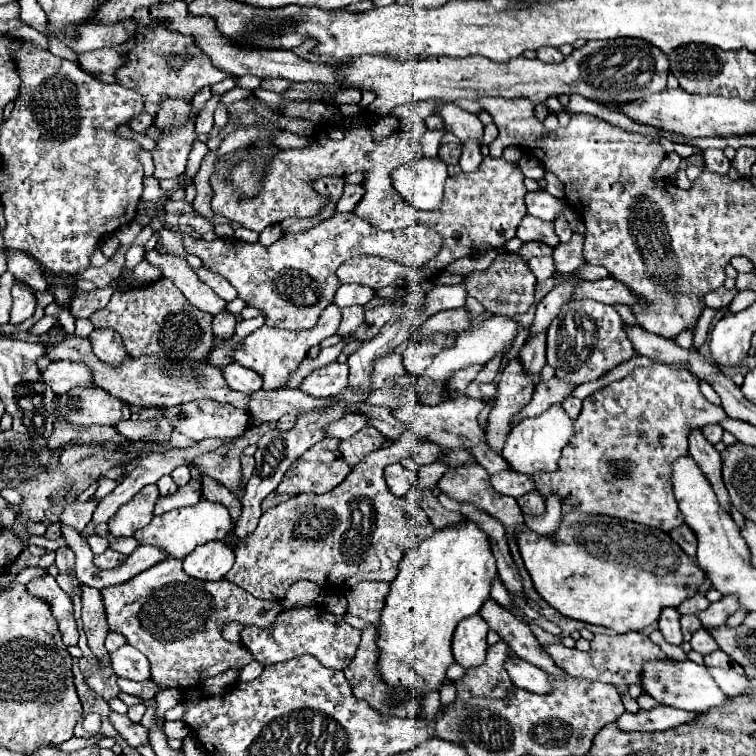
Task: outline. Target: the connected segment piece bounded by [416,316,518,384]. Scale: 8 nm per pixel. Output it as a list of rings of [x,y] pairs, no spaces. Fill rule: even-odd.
[[[494,316],[486,322],[482,322],[480,326],[472,326],[468,332],[462,332],[458,338],[456,338],[456,346],[450,348],[450,350],[442,350],[430,368],[426,368],[426,372],[416,378],[416,382],[420,384],[442,384],[448,376],[452,376],[454,372],[462,370],[462,368],[468,368],[472,364],[486,364],[490,358],[494,358],[496,354],[506,354],[512,346],[512,340],[516,338],[518,334],[518,324],[508,318],[508,316]]]

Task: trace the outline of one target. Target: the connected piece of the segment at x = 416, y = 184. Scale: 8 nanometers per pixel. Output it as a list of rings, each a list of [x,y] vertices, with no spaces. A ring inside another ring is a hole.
[[[418,158],[392,170],[394,188],[420,210],[434,210],[442,204],[446,178],[446,164],[440,158]]]

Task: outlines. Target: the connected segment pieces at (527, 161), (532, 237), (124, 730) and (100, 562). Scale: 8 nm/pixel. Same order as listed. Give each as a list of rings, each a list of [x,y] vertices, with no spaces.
[[[524,154],[524,156],[518,160],[518,166],[520,166],[520,170],[522,170],[522,174],[524,174],[526,178],[536,181],[538,181],[540,178],[544,178],[544,166],[542,166],[542,164],[540,164],[540,160],[536,160],[534,156]]]
[[[530,214],[524,216],[524,220],[518,226],[518,234],[516,234],[522,242],[544,242],[550,248],[556,248],[560,244],[556,232],[554,232],[554,224],[542,222],[540,218],[534,218]]]
[[[112,712],[110,714],[110,722],[114,724],[114,728],[120,732],[120,736],[134,748],[142,746],[142,744],[148,744],[148,728],[144,728],[142,724],[134,724],[130,722],[128,716],[122,716],[122,714],[116,714]]]
[[[108,548],[104,554],[100,554],[100,556],[94,556],[94,564],[98,566],[98,568],[116,568],[118,564],[122,564],[126,560],[126,556],[124,554],[120,554],[120,552],[116,552],[116,550],[112,550],[112,548]]]

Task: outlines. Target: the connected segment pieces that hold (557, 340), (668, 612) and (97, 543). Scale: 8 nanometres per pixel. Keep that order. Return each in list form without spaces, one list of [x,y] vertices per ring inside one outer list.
[[[572,300],[560,308],[560,314],[548,328],[548,366],[556,370],[554,376],[568,380],[568,384],[580,386],[600,380],[632,356],[634,348],[624,332],[624,322],[608,304],[598,304],[594,300]]]
[[[664,608],[658,618],[658,628],[666,642],[670,644],[682,644],[682,632],[680,632],[680,614],[676,608]]]
[[[92,534],[92,536],[88,536],[88,546],[92,548],[92,552],[94,554],[100,554],[100,552],[104,552],[106,548],[108,548],[108,540],[106,538],[102,538],[102,536],[98,536],[98,534]]]

